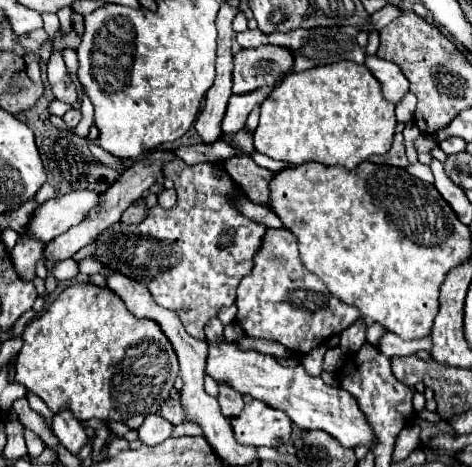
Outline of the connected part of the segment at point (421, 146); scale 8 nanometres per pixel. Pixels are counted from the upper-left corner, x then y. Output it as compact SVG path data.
M421 134L415 140L415 147L418 153L429 153L429 151L431 151L435 146L439 146L439 143L437 143L433 137L428 134Z

